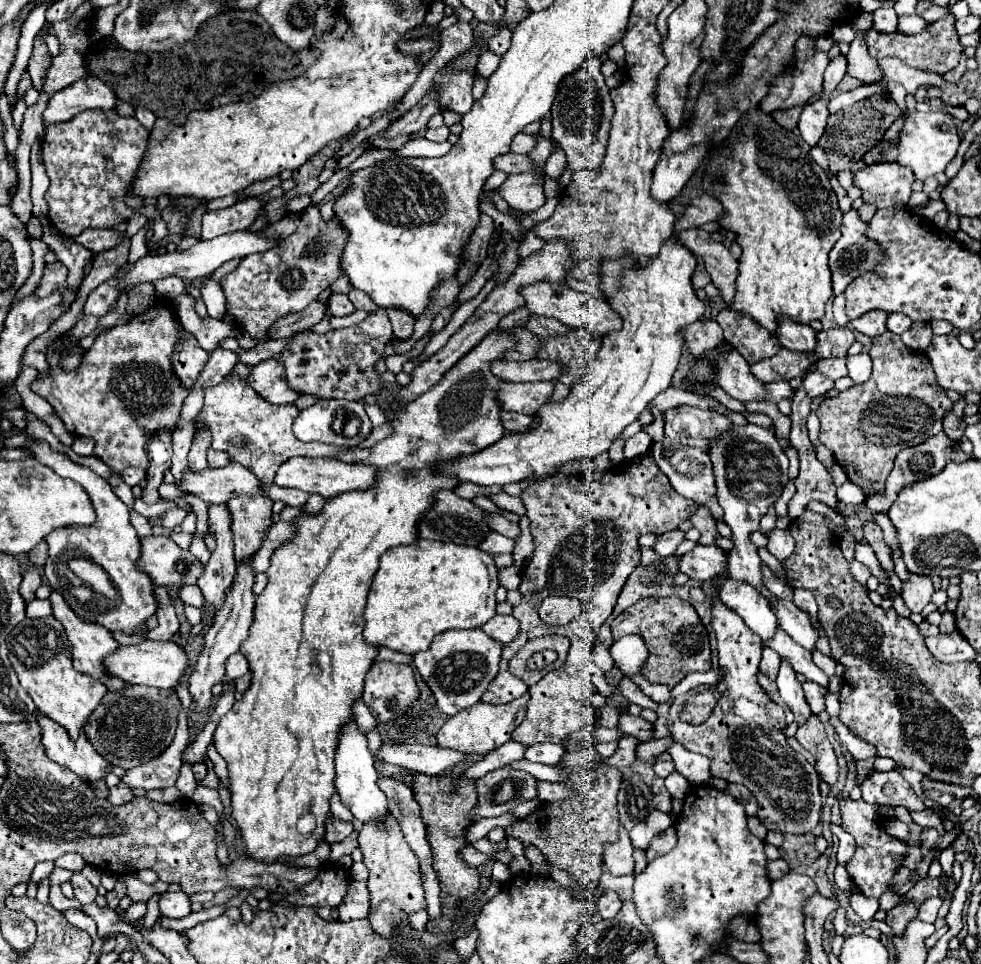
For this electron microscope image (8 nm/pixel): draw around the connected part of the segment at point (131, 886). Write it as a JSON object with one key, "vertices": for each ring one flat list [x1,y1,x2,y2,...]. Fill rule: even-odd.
{"vertices":[[126,874,126,876,120,876,126,884,126,894,134,900,134,902,140,902,140,900,148,900,152,894,164,894,168,890,168,882,162,882,158,880,156,884,144,884,136,878,136,874]]}

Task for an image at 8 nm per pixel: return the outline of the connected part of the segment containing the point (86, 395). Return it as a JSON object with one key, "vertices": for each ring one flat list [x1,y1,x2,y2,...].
{"vertices":[[152,306,140,316,134,316,128,324,114,326,110,330,104,330,96,336,90,350,84,352,82,362,78,370,66,372,62,368,62,352,64,344,60,338,52,340,46,348,46,362,48,362,48,374,38,374,38,378,30,384,30,388,50,402,56,416,64,422,66,430,72,436,90,436,94,438,94,456,98,456,106,466,110,466,114,472,122,472,124,468,142,468,148,470,150,462,146,456,146,444,148,436,156,432,156,428,174,428,176,418,180,418,180,404,184,396,188,394,188,388,184,390,170,368,170,356,174,350,174,344,178,344,178,322,174,312,168,306]]}

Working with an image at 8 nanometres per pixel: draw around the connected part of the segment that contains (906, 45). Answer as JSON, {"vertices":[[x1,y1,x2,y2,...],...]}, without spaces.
{"vertices":[[952,14,928,24,926,30,922,30,920,34,914,34,914,36,906,36,906,34,898,34,898,32,880,34,876,30,868,30,864,34,864,40,866,40,870,56,874,56,874,58,896,56,896,58,904,60,906,64,910,64,912,68,930,70,934,74,950,72,952,68,956,68,956,64,960,62,960,58,964,54,964,46,960,44,960,38,958,38,958,34,954,30,954,16]]}

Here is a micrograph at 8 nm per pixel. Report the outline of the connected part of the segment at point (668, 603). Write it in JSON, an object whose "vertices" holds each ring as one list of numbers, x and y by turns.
{"vertices":[[678,596,644,598,618,614,610,624,610,630,614,640,628,634,638,634,644,638,644,642,648,644,648,660,640,668,640,674,656,684,674,686,690,672,712,668,708,632,700,622,694,606]]}

